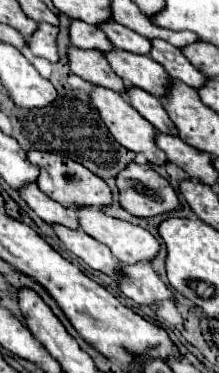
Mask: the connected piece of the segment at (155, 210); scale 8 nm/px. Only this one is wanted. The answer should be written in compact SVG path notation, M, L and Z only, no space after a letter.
M129 163L117 175L117 189L121 207L137 217L151 217L179 209L175 189L147 163Z

